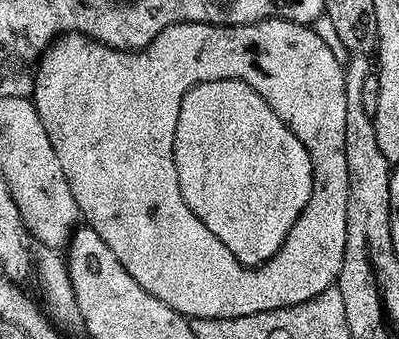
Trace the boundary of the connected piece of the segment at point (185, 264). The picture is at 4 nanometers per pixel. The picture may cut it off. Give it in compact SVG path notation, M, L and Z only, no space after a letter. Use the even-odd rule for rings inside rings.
M266 21L256 25L232 25L233 27L212 27L212 22L180 23L167 29L155 42L136 53L112 51L103 48L103 97L87 97L87 105L71 105L71 121L41 121L50 145L53 146L53 156L57 159L57 166L61 178L68 188L78 216L85 219L88 230L99 236L105 246L105 251L116 259L127 274L138 283L153 299L157 299L162 306L169 308L174 314L189 321L210 319L212 321L232 321L247 319L253 315L269 315L272 311L286 311L288 307L298 307L318 299L328 287L334 286L343 269L343 257L347 248L347 154L344 148L347 138L347 93L350 88L345 84L345 71L337 60L338 52L328 47L319 36L305 25L287 23L284 21ZM205 83L240 83L250 87L264 103L275 113L275 117L288 127L289 131L305 146L313 162L313 192L307 209L299 217L295 229L287 237L285 246L270 263L260 269L246 269L238 263L230 251L193 216L188 205L183 201L183 193L179 189L179 173L175 165L175 133L179 125L179 113L183 109L183 101L197 87Z

